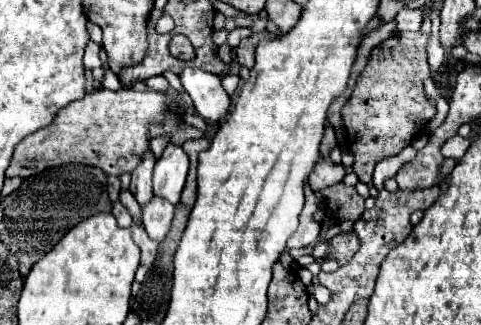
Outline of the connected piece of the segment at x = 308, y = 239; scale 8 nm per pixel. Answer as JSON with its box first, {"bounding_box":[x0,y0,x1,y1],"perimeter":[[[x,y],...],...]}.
{"bounding_box":[286,186,320,250],"perimeter":[[[304,186],[304,194],[306,194],[306,204],[304,204],[304,210],[300,214],[300,226],[294,232],[294,236],[290,236],[286,242],[288,250],[314,244],[318,240],[318,234],[320,234],[320,224],[314,220],[314,212],[320,208],[320,200],[310,190],[310,186]]]}

